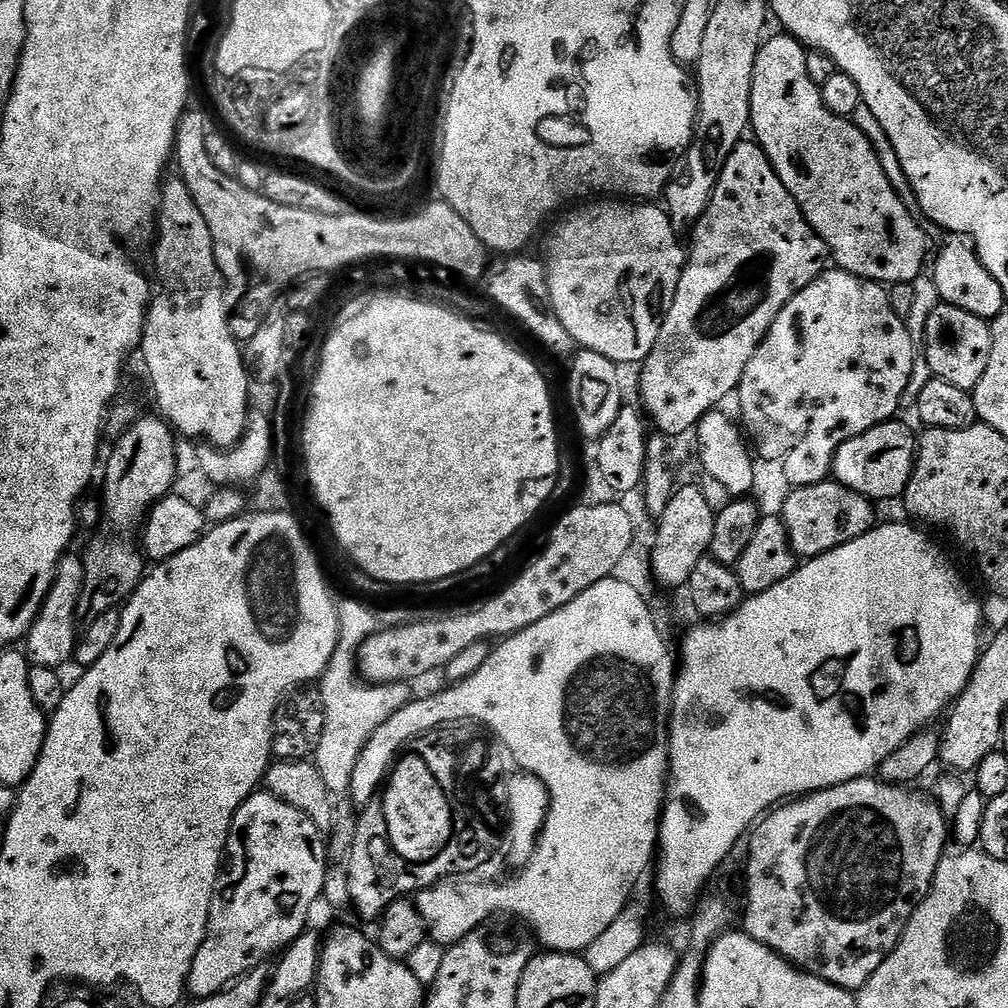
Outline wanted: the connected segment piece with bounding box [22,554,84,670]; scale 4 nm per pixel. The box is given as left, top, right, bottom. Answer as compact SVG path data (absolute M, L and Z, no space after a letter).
M66 554L60 560L60 564L56 568L56 576L53 578L43 606L40 607L40 613L36 616L36 620L30 626L28 635L22 644L22 651L28 657L29 665L46 666L47 668L63 669L63 664L67 660L71 661L76 655L76 641L78 639L78 621L76 618L76 606L80 597L82 588L82 578L84 577L84 562L79 555Z

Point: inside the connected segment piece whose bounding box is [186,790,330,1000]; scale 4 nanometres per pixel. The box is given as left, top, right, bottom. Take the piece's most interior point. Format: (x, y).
(276, 861)

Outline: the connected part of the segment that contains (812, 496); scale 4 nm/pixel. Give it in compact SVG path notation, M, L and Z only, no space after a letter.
M827 480L793 489L785 500L780 517L792 552L801 559L809 560L868 532L874 524L872 508L873 503L864 496L850 491L835 480Z

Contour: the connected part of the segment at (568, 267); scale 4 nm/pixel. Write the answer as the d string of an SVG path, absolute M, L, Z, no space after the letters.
M592 202L581 212L576 212L560 228L561 248L553 254L549 260L546 260L546 271L548 274L548 299L550 301L551 311L566 326L566 330L571 334L573 341L581 349L597 352L606 358L610 358L617 366L624 364L643 365L644 359L650 354L654 342L660 333L660 327L664 321L665 314L668 313L668 307L672 304L672 299L676 293L676 287L680 281L680 274L684 270L686 263L686 248L680 245L680 240L676 237L678 232L677 225L673 224L667 211L663 207L655 208L652 202Z

